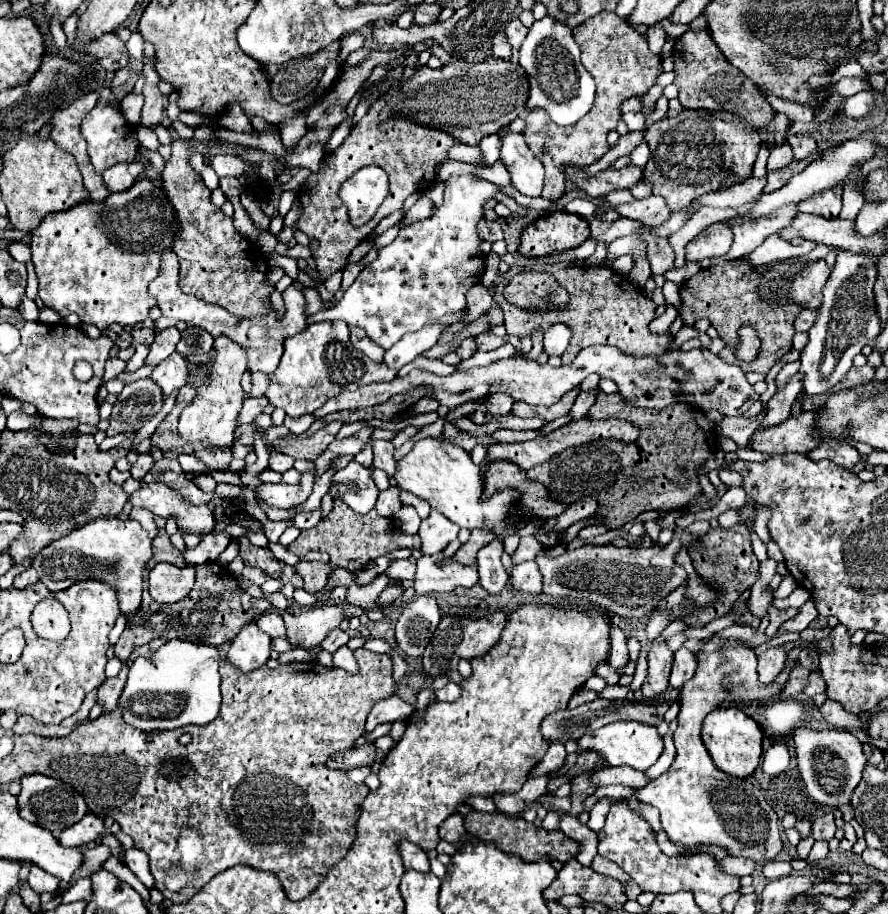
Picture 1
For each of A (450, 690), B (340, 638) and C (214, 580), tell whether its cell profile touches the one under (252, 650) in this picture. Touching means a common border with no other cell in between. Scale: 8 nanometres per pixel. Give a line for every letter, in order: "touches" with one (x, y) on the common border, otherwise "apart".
A: apart
B: apart
C: touches (241, 629)

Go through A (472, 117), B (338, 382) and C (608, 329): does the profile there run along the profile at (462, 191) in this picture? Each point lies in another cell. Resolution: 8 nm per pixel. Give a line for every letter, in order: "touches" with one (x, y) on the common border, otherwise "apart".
A: apart
B: touches (330, 319)
C: touches (484, 267)

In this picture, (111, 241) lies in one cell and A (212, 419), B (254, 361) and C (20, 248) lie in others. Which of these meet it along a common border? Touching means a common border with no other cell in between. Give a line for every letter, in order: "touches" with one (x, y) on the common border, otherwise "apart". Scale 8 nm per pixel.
A: apart
B: touches (157, 274)
C: touches (30, 252)

